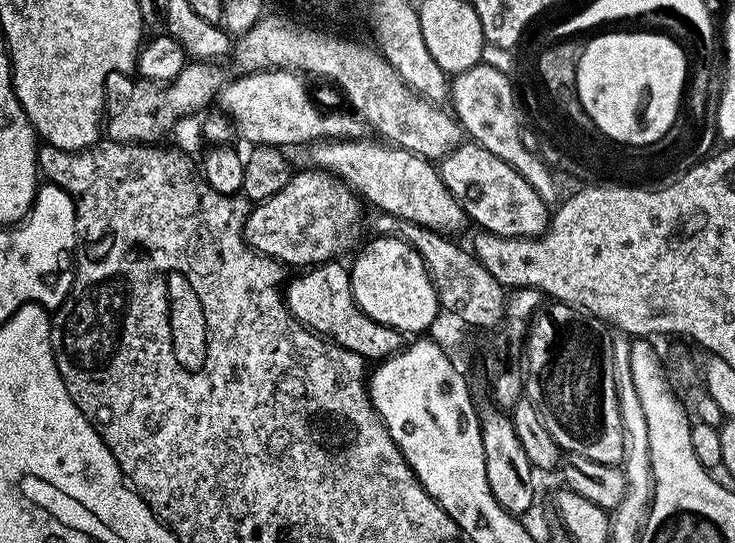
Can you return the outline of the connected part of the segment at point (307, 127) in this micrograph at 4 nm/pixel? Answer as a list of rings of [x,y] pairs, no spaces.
[[[261,71],[235,77],[227,81],[214,104],[231,121],[232,129],[241,128],[243,139],[252,146],[307,146],[313,140],[351,140],[365,135],[366,124],[355,115],[319,112],[315,102],[300,93],[299,79],[295,71]]]

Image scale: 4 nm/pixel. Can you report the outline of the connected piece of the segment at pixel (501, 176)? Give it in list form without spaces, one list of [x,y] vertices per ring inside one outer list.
[[[461,142],[439,161],[438,171],[446,188],[459,202],[469,221],[477,224],[477,229],[491,232],[494,236],[539,236],[545,231],[550,219],[547,203],[517,174],[502,158],[490,154],[475,142]]]

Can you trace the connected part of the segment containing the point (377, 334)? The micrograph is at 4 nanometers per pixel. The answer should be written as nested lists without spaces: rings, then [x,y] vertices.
[[[325,262],[313,267],[297,284],[289,283],[286,288],[286,303],[295,319],[305,328],[327,338],[333,345],[346,352],[355,352],[365,361],[383,361],[401,351],[401,333],[395,328],[374,322],[364,313],[359,303],[352,301],[352,280],[340,262]]]

